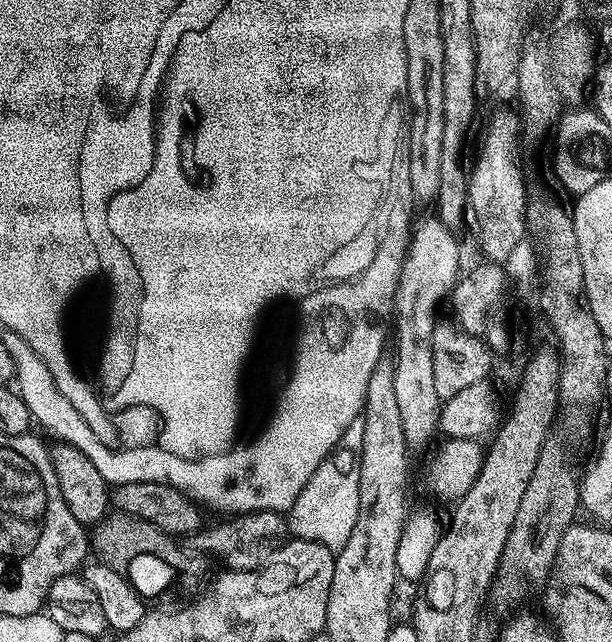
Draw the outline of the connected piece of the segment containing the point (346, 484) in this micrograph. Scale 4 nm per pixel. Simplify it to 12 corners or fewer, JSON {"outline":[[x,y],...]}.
{"outline":[[363,415],[286,513],[295,539],[339,550],[359,508]]}

